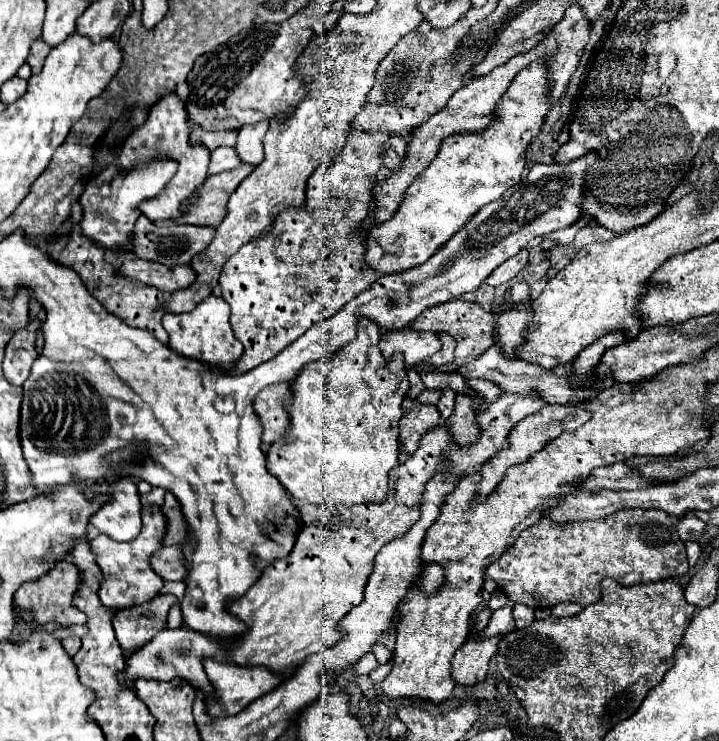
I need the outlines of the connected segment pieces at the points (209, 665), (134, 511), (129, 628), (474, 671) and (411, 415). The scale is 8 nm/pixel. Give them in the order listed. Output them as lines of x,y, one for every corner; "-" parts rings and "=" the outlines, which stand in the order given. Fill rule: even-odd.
204,659
204,669
206,669
206,675
208,675
214,691
216,691
216,699
218,699
218,703
206,705
212,715
234,715
234,713
242,711
254,699
272,691
282,681
280,675
266,671
266,667
234,667
234,665
228,665
228,663
=
122,477
112,485
96,487
98,493
110,493
110,501
92,515
92,525
120,543
128,543
140,535
140,495
132,477
=
156,595
150,603
117,611
112,624
123,651
140,648
149,643
156,631
166,627
168,609
178,603
174,595
=
490,637
482,641
468,639
452,659
452,679
456,685
472,687
486,679
488,673
488,661
498,649
500,637
=
406,397
402,403
402,419
400,419
400,463
406,461
414,451
424,433
428,433
436,423
440,423
440,413
436,405
424,405
418,399

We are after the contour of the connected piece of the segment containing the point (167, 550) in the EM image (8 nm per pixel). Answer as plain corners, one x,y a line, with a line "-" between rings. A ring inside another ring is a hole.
180,545
162,547
160,553
156,553
154,559
152,559
152,567
162,577
166,577
166,581
182,581
184,573
186,573
182,547

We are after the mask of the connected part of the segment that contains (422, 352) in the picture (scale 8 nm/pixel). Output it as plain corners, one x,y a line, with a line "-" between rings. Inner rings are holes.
400,329
400,331
384,331
380,337
380,349
384,357
392,357
394,351
402,351
406,365
414,367
424,359
438,353
442,347
436,333
430,331
414,331
414,329

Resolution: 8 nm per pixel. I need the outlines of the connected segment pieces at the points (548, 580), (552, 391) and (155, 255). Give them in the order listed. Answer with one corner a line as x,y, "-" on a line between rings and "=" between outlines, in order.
624,509
596,521
564,523
564,527
560,527
560,523
548,523
548,519
542,517
502,553
500,561
486,567
486,577
494,579
498,589
506,593
510,601
524,603
532,609
548,609
562,601
578,603
582,607
596,603
600,599
600,581
604,577
616,579
620,585
630,587
636,583
666,581
670,577
680,577
686,571
686,549
674,529
674,519
660,509
=
492,345
484,355
480,355
480,359
468,361
458,365
456,369
458,373
462,373
466,379
490,379
496,385
500,385
504,391
508,393
524,393
524,391
540,391
540,395
544,397
546,403
570,403
570,401
584,401
594,397
594,389
572,389
566,385
566,377
572,371
572,365
564,365
564,367
554,367
552,371
542,369
540,365
516,359
516,361
508,361
500,355
500,349
496,345
=
140,215
140,219
136,221
134,227
134,251
140,259
148,259
148,261
158,261
164,265
182,265
182,263
190,263
190,259
204,251
208,247
208,243
214,239
216,235
216,227
194,227
194,225
170,225
170,227
162,227
156,225
154,221
150,221
148,217

